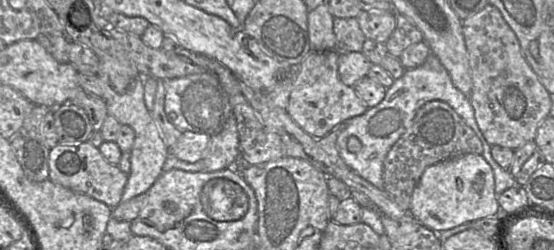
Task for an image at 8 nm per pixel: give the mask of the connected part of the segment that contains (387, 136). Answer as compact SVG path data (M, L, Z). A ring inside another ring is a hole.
M430 53L422 65L406 69L400 78L394 80L393 84L386 89L386 95L378 105L344 122L344 128L338 134L336 141L340 157L359 176L375 187L383 189L383 163L387 153L409 128L417 110L427 102L434 100L449 104L479 139L485 139L475 119L474 108L469 96L454 86L447 70L437 57ZM350 137L356 137L360 141L361 149L358 152L349 151Z

